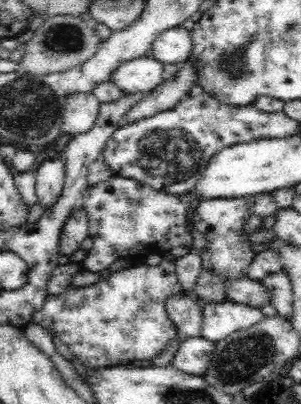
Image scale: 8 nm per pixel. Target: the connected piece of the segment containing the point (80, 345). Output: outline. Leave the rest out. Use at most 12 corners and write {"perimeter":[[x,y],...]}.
{"perimeter":[[174,264],[49,294],[31,322],[88,369],[159,355]]}

